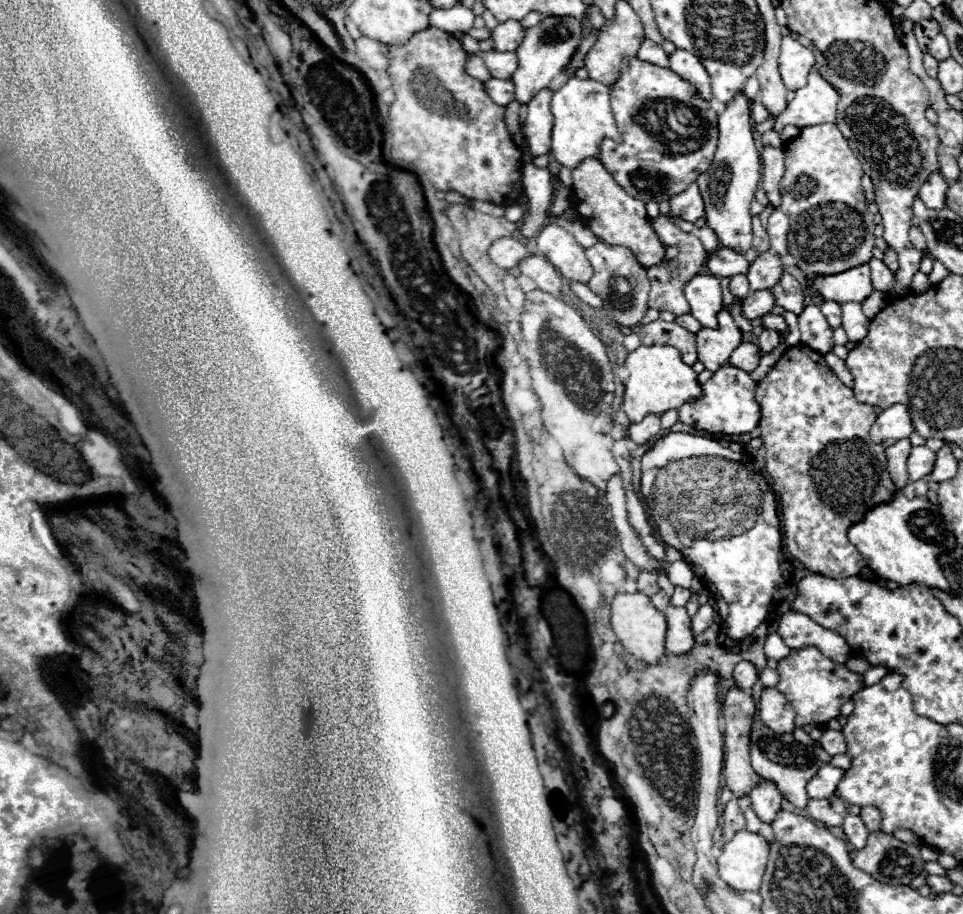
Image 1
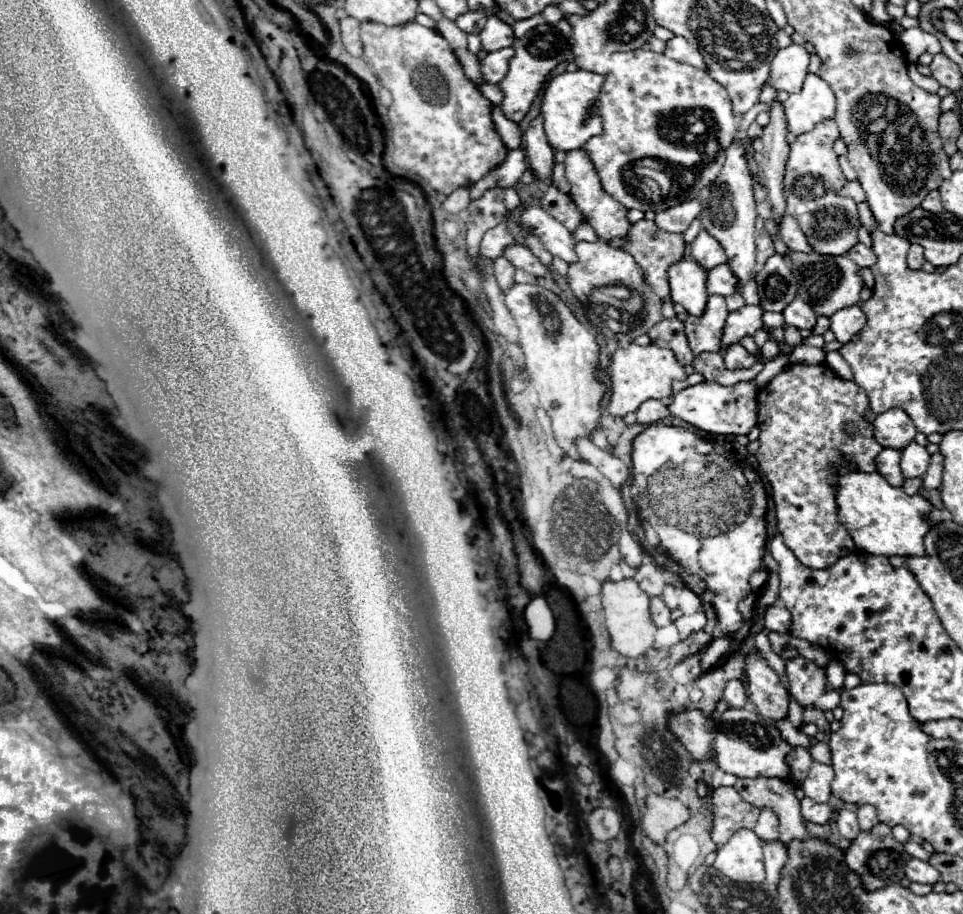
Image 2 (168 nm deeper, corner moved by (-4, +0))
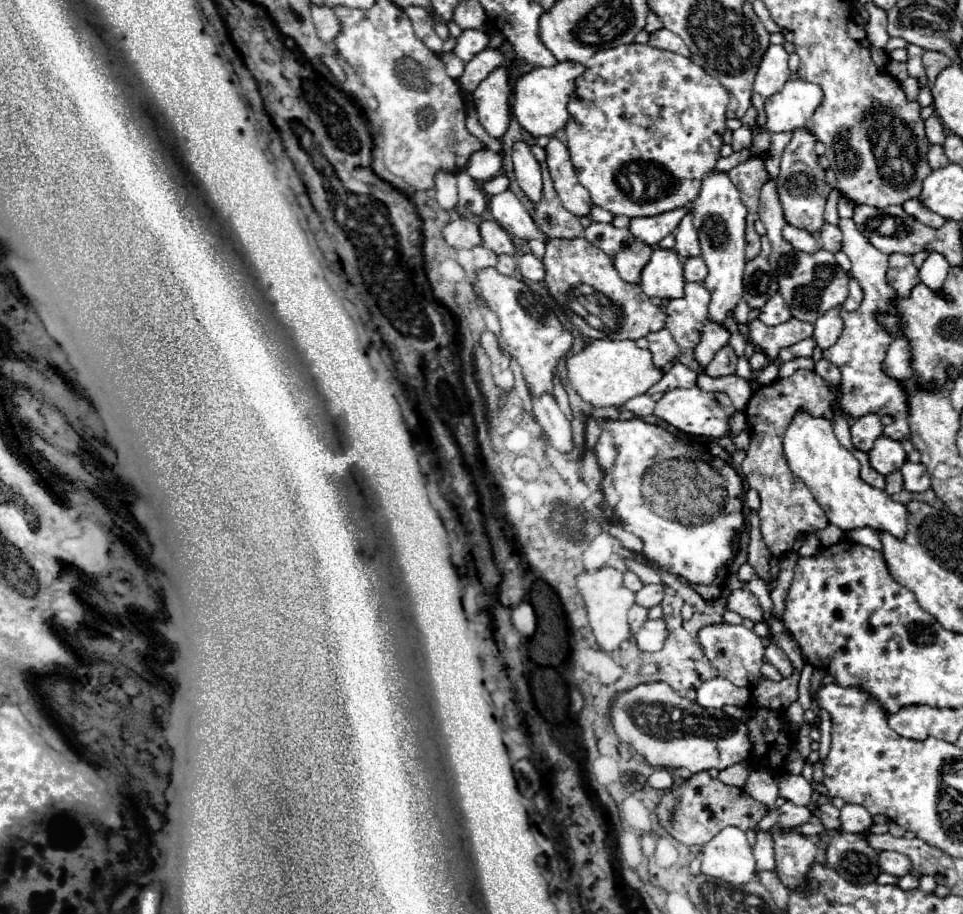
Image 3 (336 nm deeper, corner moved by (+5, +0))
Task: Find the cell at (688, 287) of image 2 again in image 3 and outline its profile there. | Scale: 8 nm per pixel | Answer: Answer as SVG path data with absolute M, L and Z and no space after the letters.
M655 248L649 264L641 272L641 290L647 296L657 296L661 300L683 298L685 276L683 262L675 250Z

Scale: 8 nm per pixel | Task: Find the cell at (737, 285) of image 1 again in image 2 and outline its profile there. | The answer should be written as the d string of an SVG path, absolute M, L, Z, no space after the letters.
M728 264L714 266L706 270L706 290L710 294L720 294L720 296L730 296L736 292L736 276L732 274Z

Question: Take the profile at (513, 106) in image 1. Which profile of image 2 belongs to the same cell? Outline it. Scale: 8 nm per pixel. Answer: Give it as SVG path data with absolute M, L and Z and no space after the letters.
M494 106L494 108L492 108L492 124L494 124L494 130L498 132L498 136L502 138L502 142L506 144L508 150L522 146L520 126L514 124L512 120L508 120L508 118L502 114L500 106Z

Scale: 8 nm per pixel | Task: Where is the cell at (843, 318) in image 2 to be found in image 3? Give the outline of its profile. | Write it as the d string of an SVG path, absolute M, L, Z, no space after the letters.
M833 308L833 310L827 310L815 322L813 338L821 348L829 348L839 340L841 332L843 332L843 320L841 320L841 314L839 314L839 308Z

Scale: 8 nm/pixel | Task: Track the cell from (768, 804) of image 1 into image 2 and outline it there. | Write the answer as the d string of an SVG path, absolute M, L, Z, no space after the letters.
M764 808L760 818L758 818L758 824L754 828L754 832L758 834L758 838L762 842L772 842L772 840L778 840L778 818L774 816L772 810Z

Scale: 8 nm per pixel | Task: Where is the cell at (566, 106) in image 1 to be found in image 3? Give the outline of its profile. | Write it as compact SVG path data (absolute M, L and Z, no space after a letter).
M557 62L557 66L551 68L535 68L529 74L523 74L517 78L513 86L513 116L519 120L519 124L533 134L535 138L541 136L555 136L557 132L563 132L569 122L567 102L571 94L575 92L575 80L585 72L585 66L577 62Z

